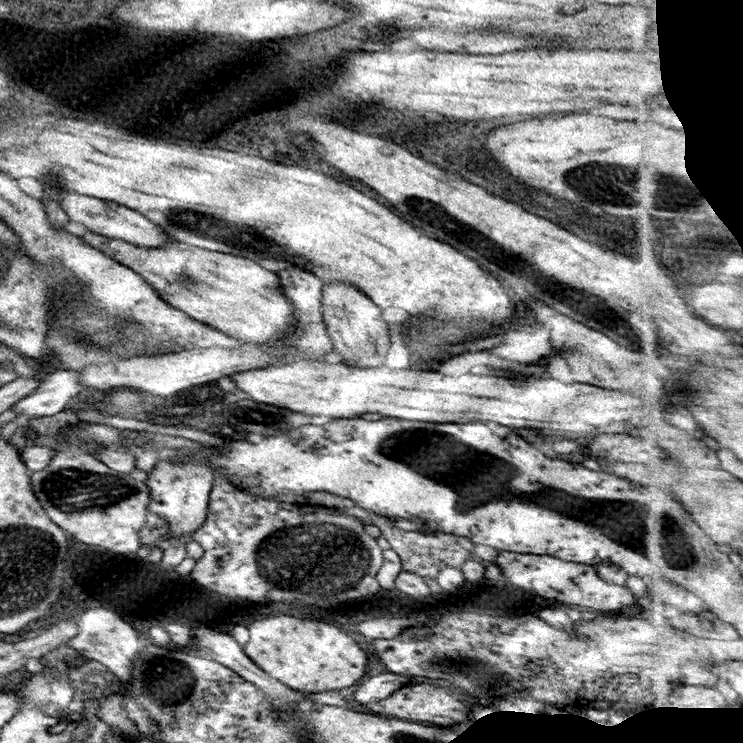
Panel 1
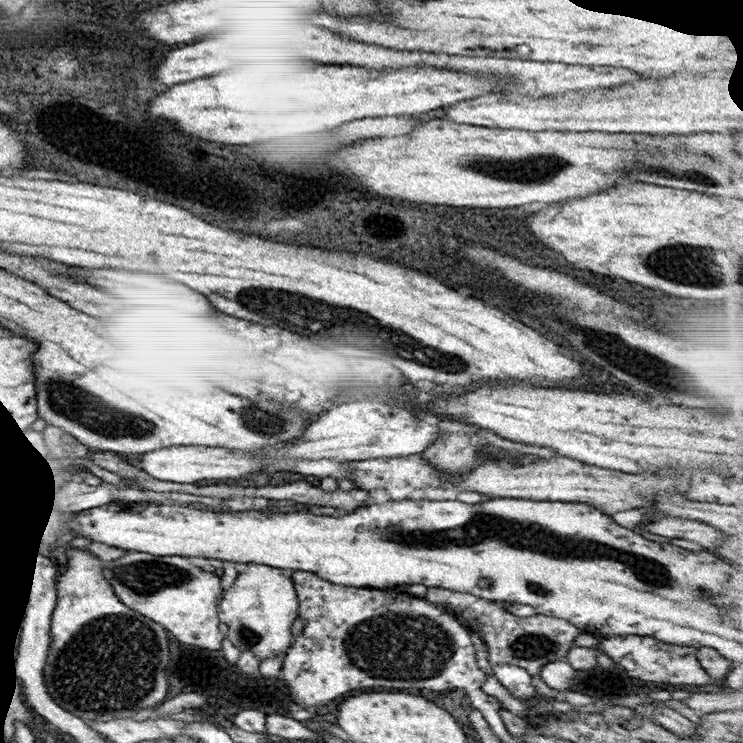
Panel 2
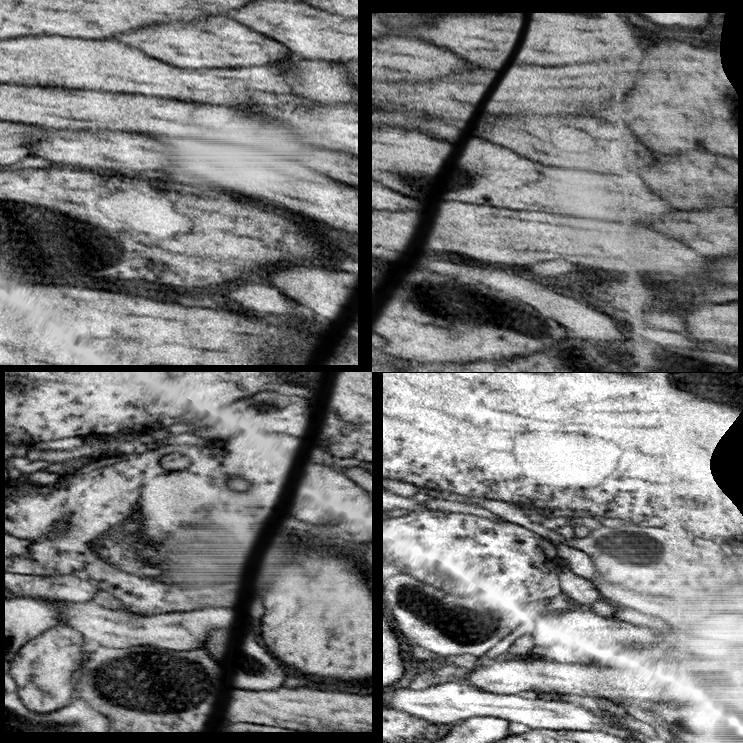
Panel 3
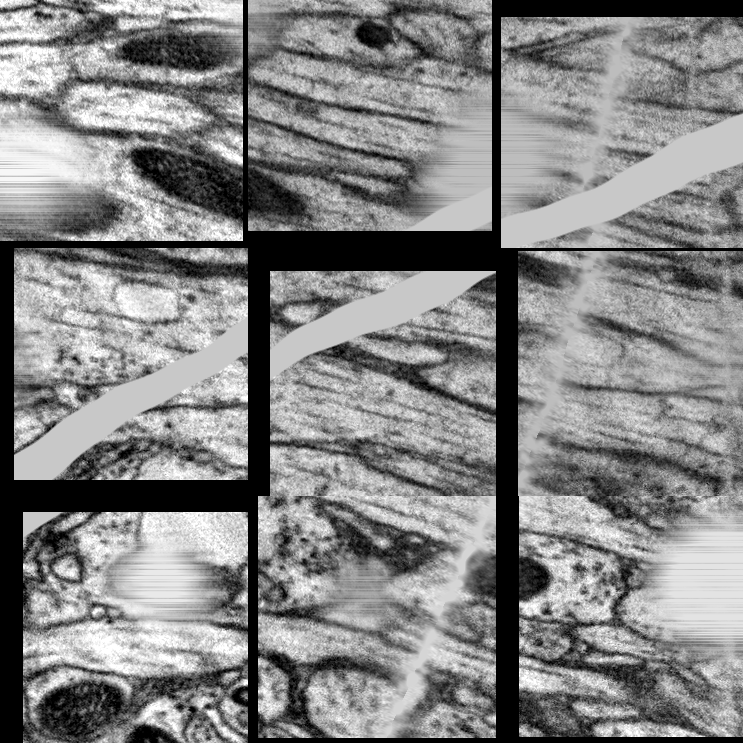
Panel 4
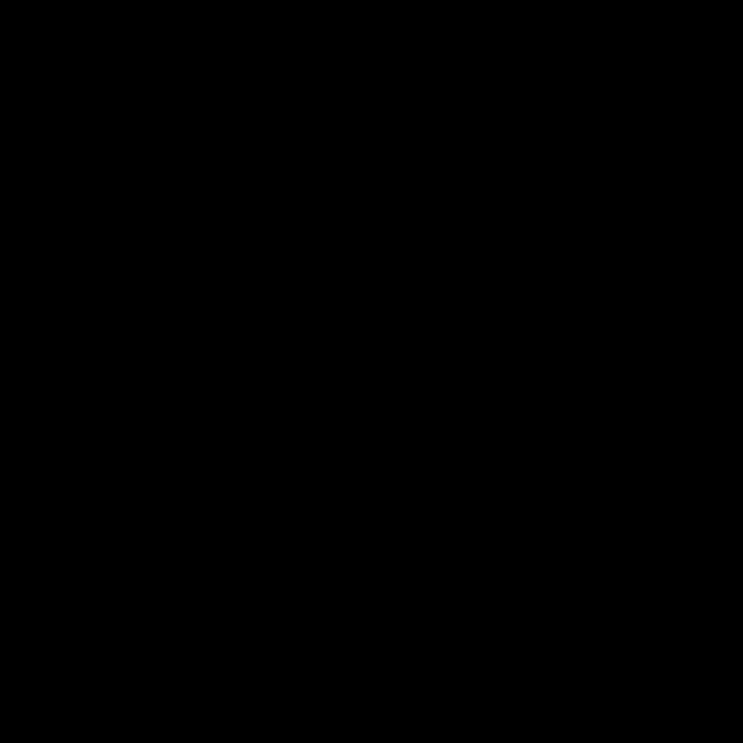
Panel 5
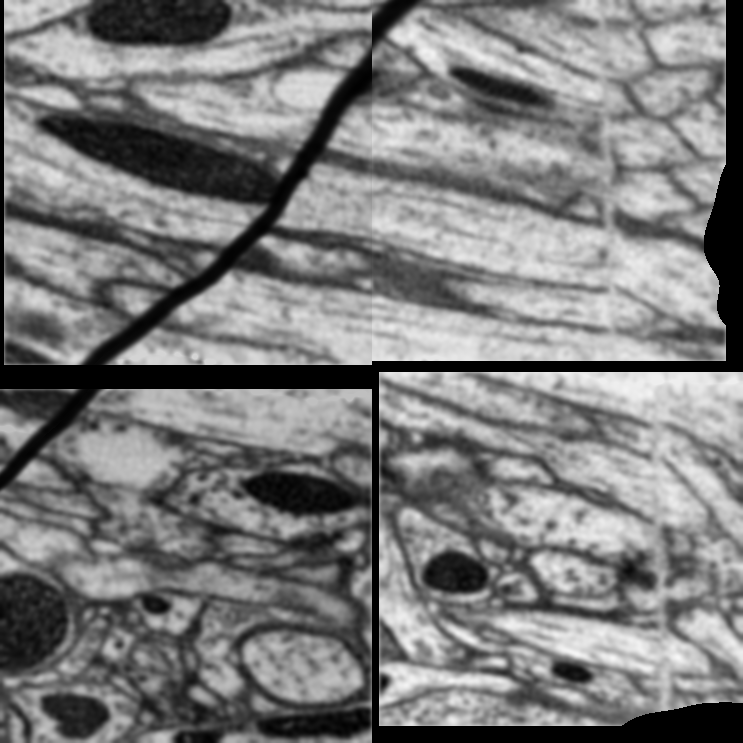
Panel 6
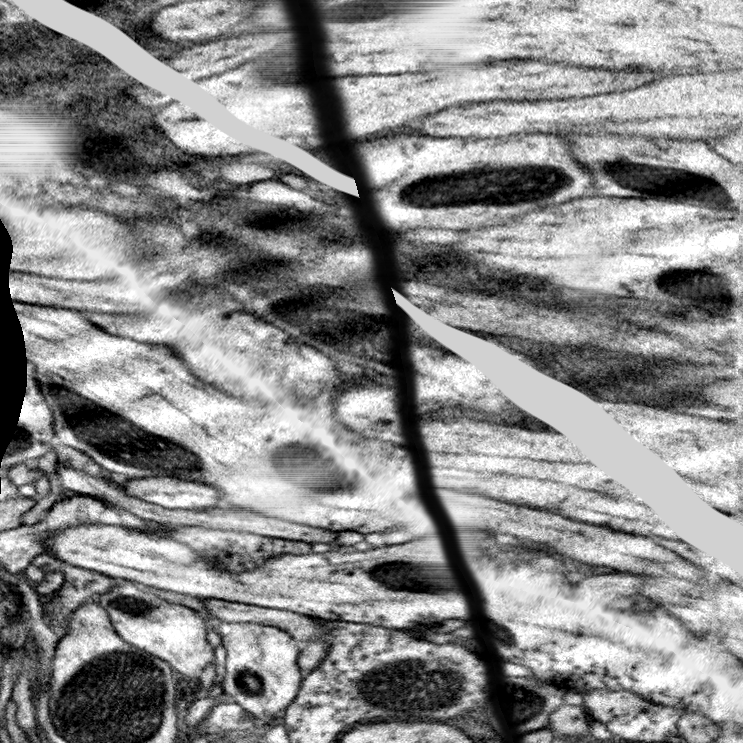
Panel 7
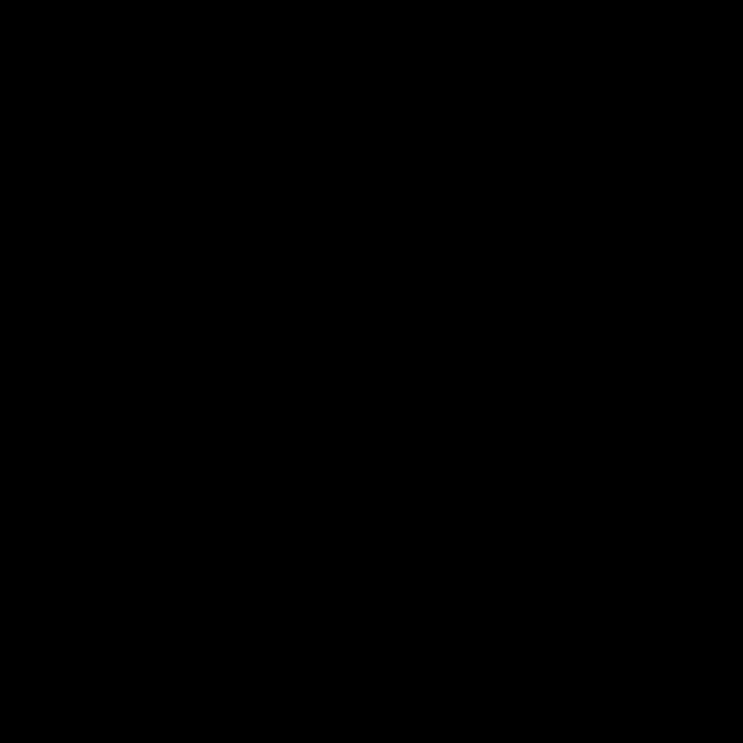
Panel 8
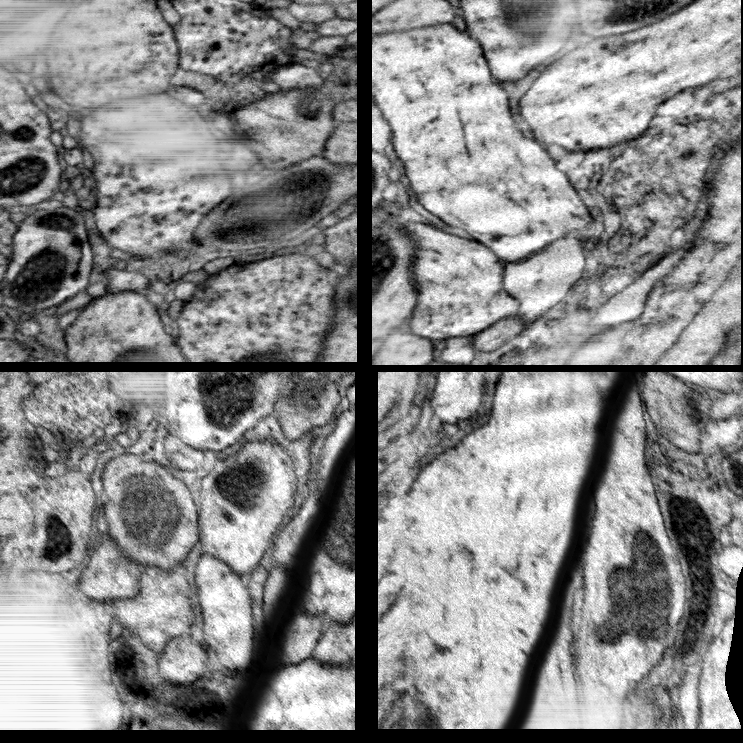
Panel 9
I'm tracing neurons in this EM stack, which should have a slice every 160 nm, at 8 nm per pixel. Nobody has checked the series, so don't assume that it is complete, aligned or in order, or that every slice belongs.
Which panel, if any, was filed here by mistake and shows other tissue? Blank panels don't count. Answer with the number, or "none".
9

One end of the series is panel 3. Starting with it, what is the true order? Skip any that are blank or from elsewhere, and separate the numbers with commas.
3, 4, 6, 7, 2, 1

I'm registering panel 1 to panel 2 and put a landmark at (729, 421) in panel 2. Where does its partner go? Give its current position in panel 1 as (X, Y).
(640, 342)

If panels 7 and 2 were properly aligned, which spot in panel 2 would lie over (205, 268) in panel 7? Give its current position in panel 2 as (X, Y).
(179, 258)

